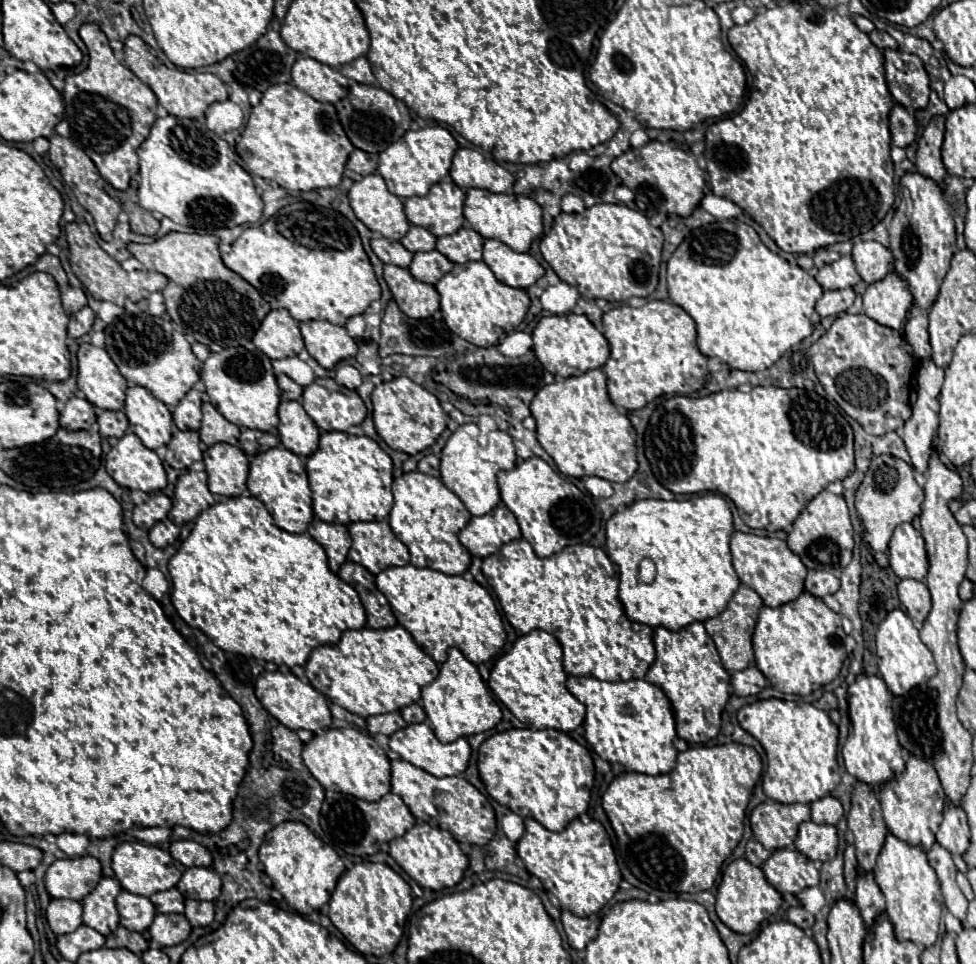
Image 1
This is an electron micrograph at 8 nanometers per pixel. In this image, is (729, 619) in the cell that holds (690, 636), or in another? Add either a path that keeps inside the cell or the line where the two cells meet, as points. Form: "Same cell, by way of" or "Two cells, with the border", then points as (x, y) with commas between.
Two cells, with the border (704, 623), (706, 632), (714, 640), (724, 668), (731, 671), (731, 673)

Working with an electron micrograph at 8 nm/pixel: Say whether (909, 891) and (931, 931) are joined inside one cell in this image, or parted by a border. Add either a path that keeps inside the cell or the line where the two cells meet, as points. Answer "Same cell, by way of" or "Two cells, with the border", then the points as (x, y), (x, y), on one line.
Same cell, by way of (916, 916)

